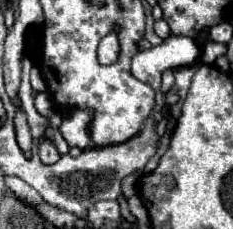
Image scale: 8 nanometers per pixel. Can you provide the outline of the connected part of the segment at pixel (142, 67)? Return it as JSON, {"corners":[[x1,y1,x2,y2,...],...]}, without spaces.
{"corners":[[167,37,161,45,151,47,147,51,139,51,131,63,131,75,155,89,154,119,159,122,165,101,161,92,161,73,165,69,177,69,185,65,193,65,199,57,199,47,191,37]]}

